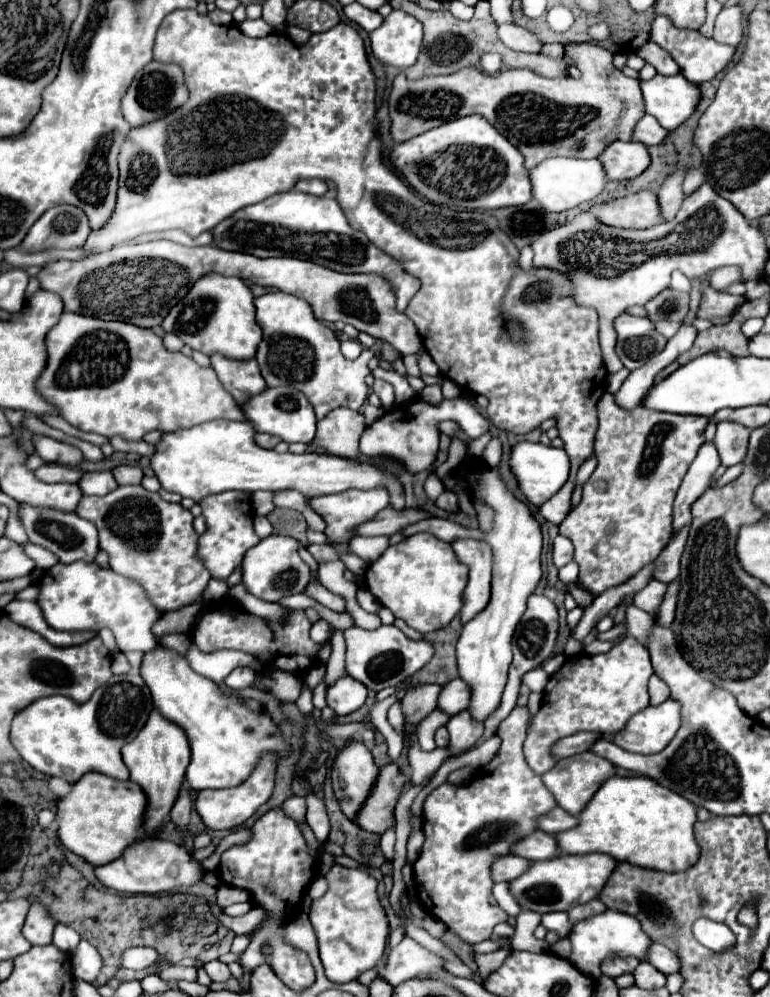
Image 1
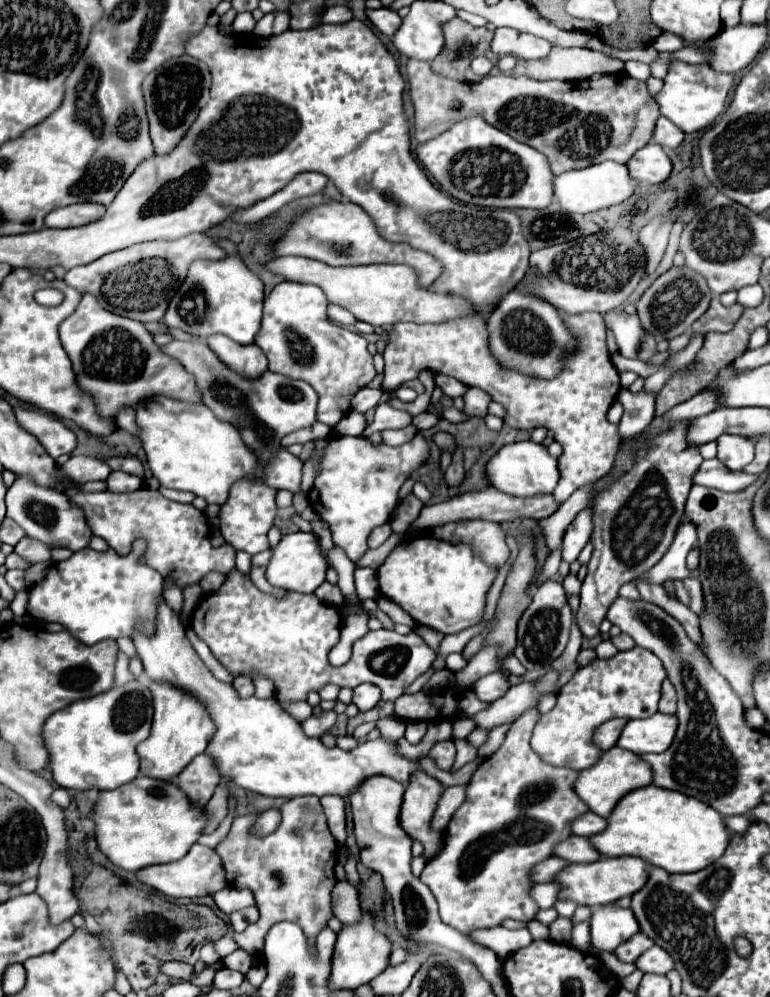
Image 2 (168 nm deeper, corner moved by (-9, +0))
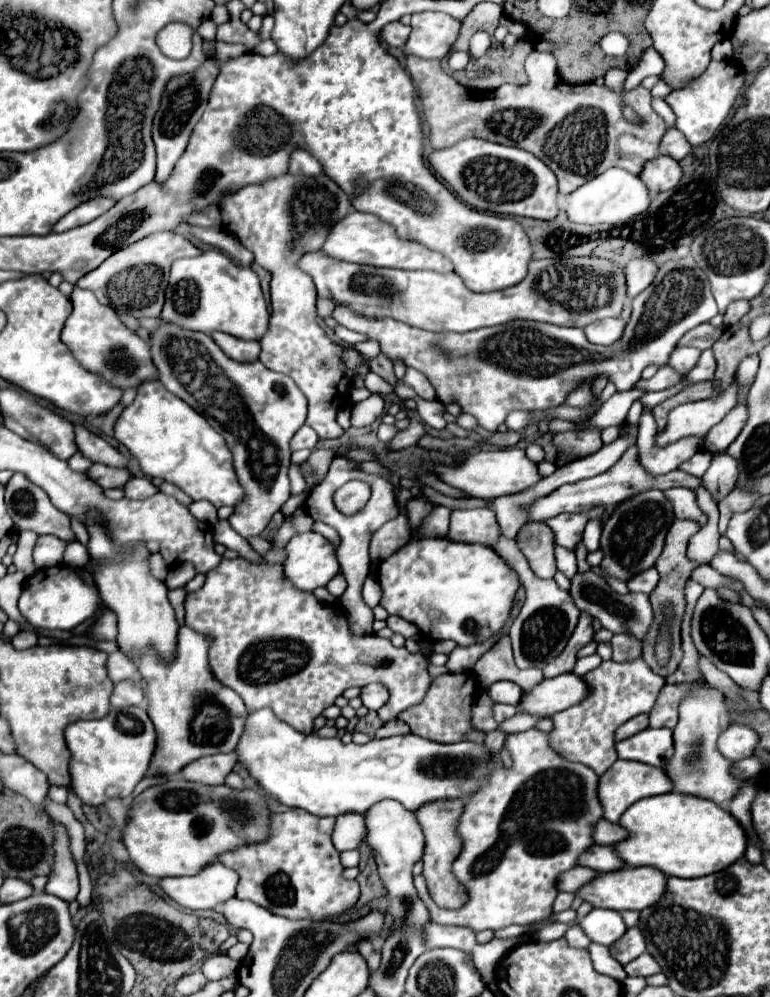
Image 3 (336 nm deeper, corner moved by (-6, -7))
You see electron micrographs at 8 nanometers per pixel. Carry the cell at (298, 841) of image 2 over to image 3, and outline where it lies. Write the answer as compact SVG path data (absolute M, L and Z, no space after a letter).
M291 808L283 814L271 814L269 818L269 838L259 844L243 844L219 856L219 862L239 874L237 898L251 900L261 908L285 916L289 920L331 920L351 910L359 900L359 884L355 880L345 880L341 876L343 866L339 862L339 852L331 844L335 818L321 818L299 808Z

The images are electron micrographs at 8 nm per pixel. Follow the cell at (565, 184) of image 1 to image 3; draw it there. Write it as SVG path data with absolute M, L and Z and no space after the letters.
M609 168L603 174L591 178L575 192L565 196L565 212L571 222L579 224L623 224L629 218L645 212L649 208L649 194L639 176L621 170Z

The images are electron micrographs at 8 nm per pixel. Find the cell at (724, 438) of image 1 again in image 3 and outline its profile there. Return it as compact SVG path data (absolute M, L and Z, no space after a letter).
M719 452L713 456L709 470L703 474L703 482L705 488L713 494L713 498L721 500L723 496L727 496L727 492L731 492L731 488L737 482L737 476L739 476L737 460L727 452Z

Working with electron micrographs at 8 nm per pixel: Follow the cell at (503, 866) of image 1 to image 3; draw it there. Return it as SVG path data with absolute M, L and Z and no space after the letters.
M575 866L567 872L561 872L557 876L557 888L563 892L577 892L587 880L591 880L595 876L595 870L591 868L583 868L583 866Z

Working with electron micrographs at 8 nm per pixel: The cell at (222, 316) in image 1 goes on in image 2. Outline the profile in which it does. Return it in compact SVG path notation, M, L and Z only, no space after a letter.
M218 239L216 243L226 251L226 257L220 261L192 261L186 281L182 281L178 293L170 299L164 321L170 327L180 327L198 337L222 333L242 345L254 343L262 319L264 283L244 265L238 247L232 241Z

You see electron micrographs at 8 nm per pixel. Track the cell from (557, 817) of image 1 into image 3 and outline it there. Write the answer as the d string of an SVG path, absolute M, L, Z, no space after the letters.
M599 820L595 824L595 828L593 828L593 840L595 840L595 844L603 844L603 846L607 844L607 846L611 846L615 842L621 842L625 836L627 836L627 832L619 824L611 824L607 820Z

